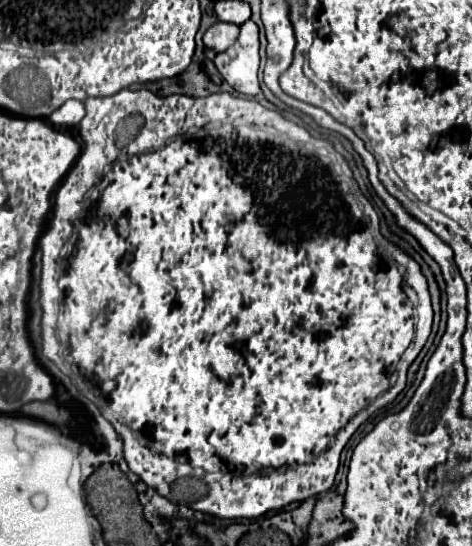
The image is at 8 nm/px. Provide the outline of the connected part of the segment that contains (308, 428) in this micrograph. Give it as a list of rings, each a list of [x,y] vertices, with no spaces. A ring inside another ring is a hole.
[[[121,89],[113,97],[87,99],[85,109],[87,115],[79,123],[79,133],[85,141],[83,153],[79,155],[71,173],[65,175],[63,185],[59,185],[55,193],[53,219],[49,217],[47,231],[39,239],[42,252],[40,305],[43,311],[43,355],[71,377],[75,387],[99,407],[101,415],[123,437],[123,453],[129,469],[173,503],[189,505],[195,511],[221,519],[253,519],[271,509],[281,509],[289,503],[305,501],[307,497],[329,491],[339,469],[341,452],[349,439],[373,412],[392,403],[405,389],[408,369],[431,334],[434,313],[427,280],[420,266],[402,249],[381,237],[377,211],[359,193],[359,187],[355,191],[357,183],[353,182],[353,172],[346,159],[331,147],[331,143],[327,143],[326,138],[321,141],[324,139],[321,137],[314,137],[317,141],[309,143],[305,137],[295,139],[287,135],[283,127],[293,125],[289,125],[277,111],[261,107],[255,99],[233,97],[229,93],[215,93],[201,99],[187,95],[157,97],[147,89]],[[265,119],[275,119],[279,125],[265,125]],[[205,123],[223,125],[207,127]],[[85,185],[91,189],[87,203],[81,201],[85,195]],[[77,219],[79,225],[85,225],[85,231],[81,229],[81,233],[70,237]],[[381,250],[385,250],[393,261],[385,261],[379,255]],[[402,265],[407,273],[404,279],[397,267]],[[403,284],[409,285],[417,293],[417,327],[413,325],[413,309],[403,291]],[[393,373],[397,377],[391,386]]]

